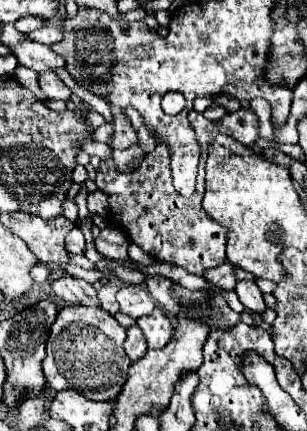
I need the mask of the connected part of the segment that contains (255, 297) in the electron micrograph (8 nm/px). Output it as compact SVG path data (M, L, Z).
M239 282L239 286L235 288L235 292L237 292L241 304L243 304L247 310L251 310L251 312L255 312L255 314L261 314L261 312L267 310L267 304L265 304L265 300L263 300L263 294L261 294L261 290L255 286L255 282Z

